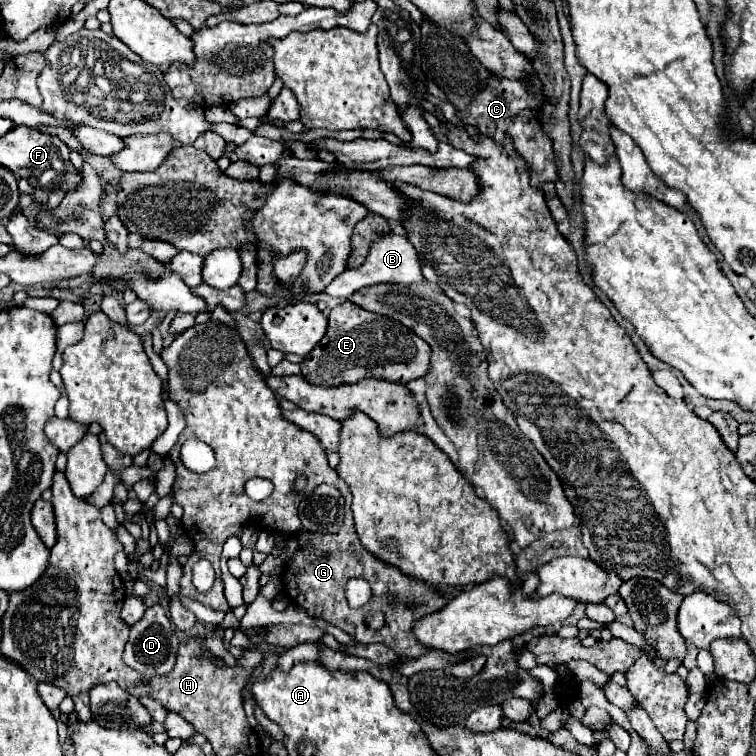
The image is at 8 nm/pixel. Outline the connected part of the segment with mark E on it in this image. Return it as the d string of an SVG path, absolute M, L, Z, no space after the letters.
M350 300L336 306L328 314L328 334L312 354L302 360L302 376L314 386L342 386L354 384L362 378L384 378L390 382L408 384L426 376L430 368L430 346L418 338L404 324L368 312Z

